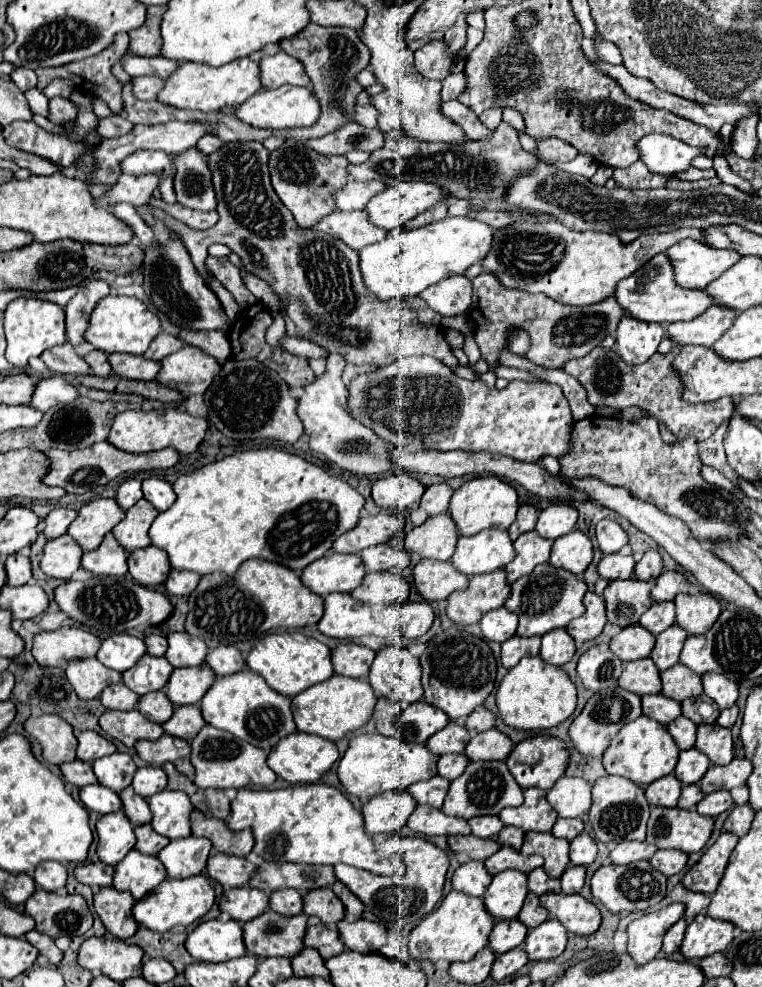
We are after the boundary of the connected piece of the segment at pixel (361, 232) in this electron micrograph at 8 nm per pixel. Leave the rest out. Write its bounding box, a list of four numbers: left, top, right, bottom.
[315,210,387,250]

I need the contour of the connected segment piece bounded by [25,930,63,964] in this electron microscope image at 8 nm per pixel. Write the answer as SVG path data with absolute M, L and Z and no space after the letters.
M37 930L27 932L27 934L25 934L25 938L27 938L27 942L29 942L29 944L33 944L33 946L39 950L39 954L41 954L41 956L45 956L51 964L59 964L59 962L61 962L63 952L61 952L61 950L57 950L57 946L53 944L53 938L43 936L43 934L39 934Z

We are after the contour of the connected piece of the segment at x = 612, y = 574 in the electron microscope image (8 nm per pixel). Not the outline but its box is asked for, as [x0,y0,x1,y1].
[597,554,635,580]

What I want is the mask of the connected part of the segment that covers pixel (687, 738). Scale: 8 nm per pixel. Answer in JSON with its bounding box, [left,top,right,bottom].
[667,716,697,750]

